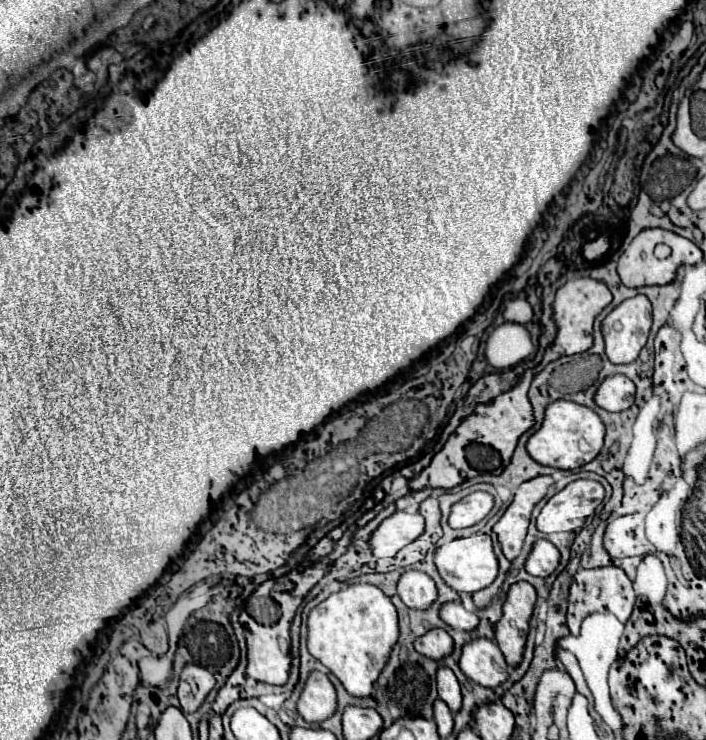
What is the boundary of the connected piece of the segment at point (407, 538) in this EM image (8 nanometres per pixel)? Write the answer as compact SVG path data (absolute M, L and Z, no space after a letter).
M396 510L392 516L380 522L370 534L370 548L376 558L394 556L400 548L416 540L424 530L424 518L418 512Z

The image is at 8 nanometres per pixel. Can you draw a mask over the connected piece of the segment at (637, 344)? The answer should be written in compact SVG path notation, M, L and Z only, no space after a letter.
M642 294L618 304L602 320L602 336L606 342L606 356L612 364L628 364L638 358L646 344L652 324L650 300Z

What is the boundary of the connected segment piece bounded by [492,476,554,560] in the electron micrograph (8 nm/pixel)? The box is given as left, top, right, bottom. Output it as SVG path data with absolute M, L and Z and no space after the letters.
M536 476L518 486L512 504L506 508L502 518L494 524L494 532L502 546L502 552L508 560L514 560L522 548L532 508L538 500L542 500L552 486L552 476Z

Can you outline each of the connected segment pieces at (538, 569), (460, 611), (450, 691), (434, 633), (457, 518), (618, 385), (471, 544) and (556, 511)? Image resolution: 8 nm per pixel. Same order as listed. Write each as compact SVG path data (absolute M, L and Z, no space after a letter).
M540 538L540 540L534 542L534 546L532 546L530 554L528 554L528 560L526 560L524 568L532 576L546 578L546 576L550 576L556 570L558 562L560 562L558 548L552 542Z
M460 602L442 604L440 618L456 630L472 630L478 626L478 616L474 612L468 612Z
M446 666L438 668L436 686L438 686L438 696L450 706L452 712L458 712L460 704L462 704L460 684L458 684L458 680L456 680L456 676L454 676L454 672L450 668L446 668Z
M434 628L434 630L430 630L424 636L420 636L420 638L414 640L414 648L422 656L428 656L428 658L434 658L434 660L440 660L442 656L450 654L452 646L454 646L452 638L442 628Z
M472 492L470 496L462 498L452 506L448 516L448 524L452 528L466 528L480 522L494 506L494 500L488 492Z
M614 374L602 380L594 394L594 402L608 412L622 412L634 402L634 384L622 374Z
M472 534L468 538L456 538L448 544L436 548L434 564L442 580L456 592L476 592L490 586L498 574L498 560L492 550L492 540L488 534Z
M574 480L564 490L556 492L536 518L540 532L580 530L588 516L604 498L604 488L594 480Z

